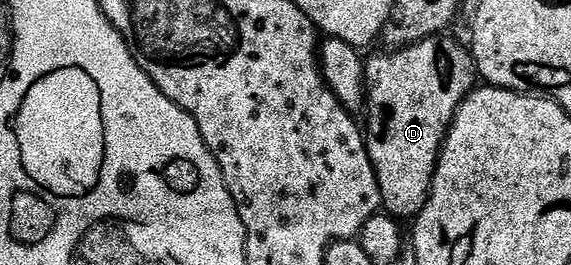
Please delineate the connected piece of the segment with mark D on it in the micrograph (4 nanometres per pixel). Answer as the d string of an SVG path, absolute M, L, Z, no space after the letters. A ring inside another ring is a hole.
M450 36L426 38L415 46L374 54L364 62L366 151L378 177L385 213L399 220L413 219L429 200L446 133L458 105L475 89L479 77L473 53L446 37Z

